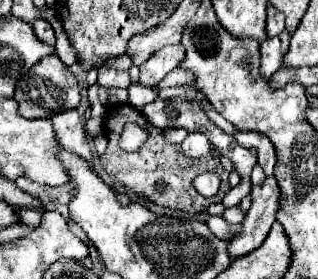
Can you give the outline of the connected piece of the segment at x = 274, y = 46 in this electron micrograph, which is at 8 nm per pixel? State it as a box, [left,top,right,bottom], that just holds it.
[260,30,290,78]

